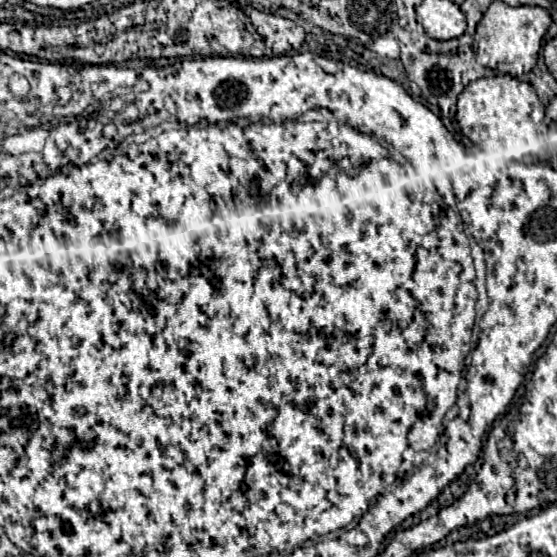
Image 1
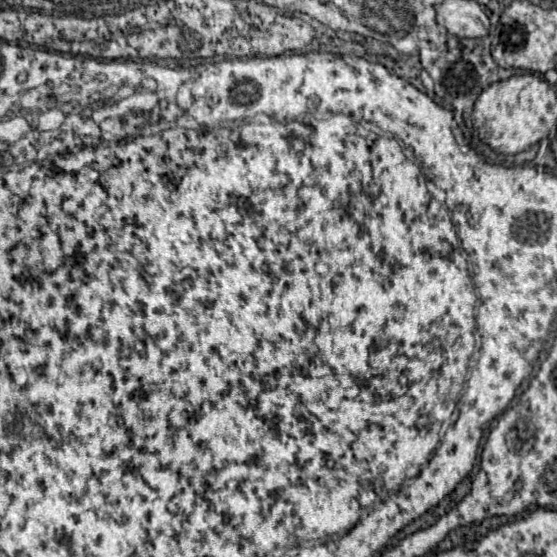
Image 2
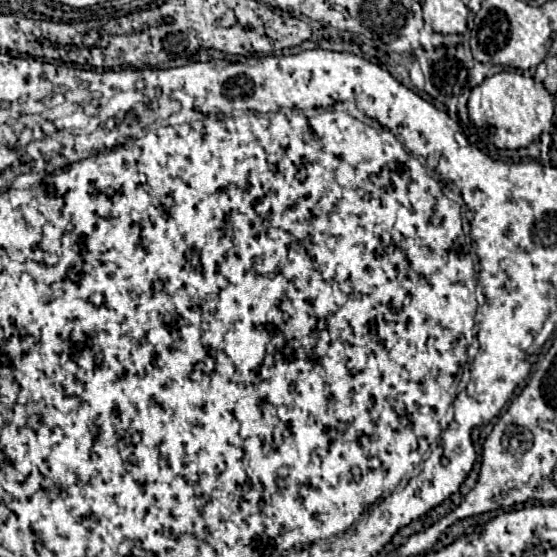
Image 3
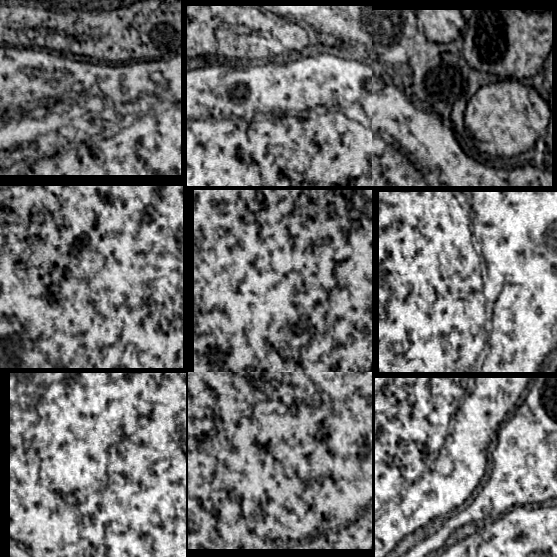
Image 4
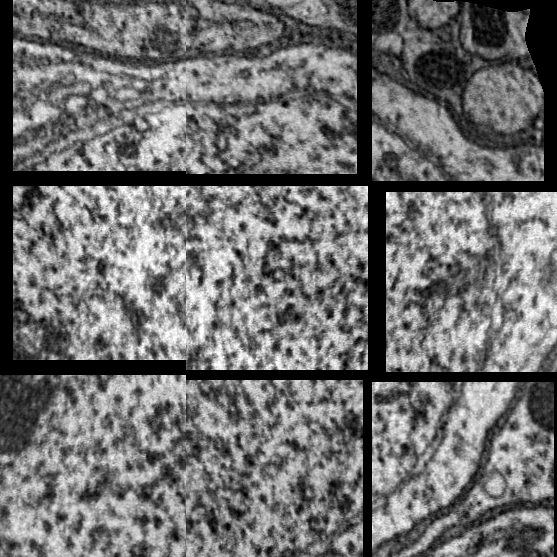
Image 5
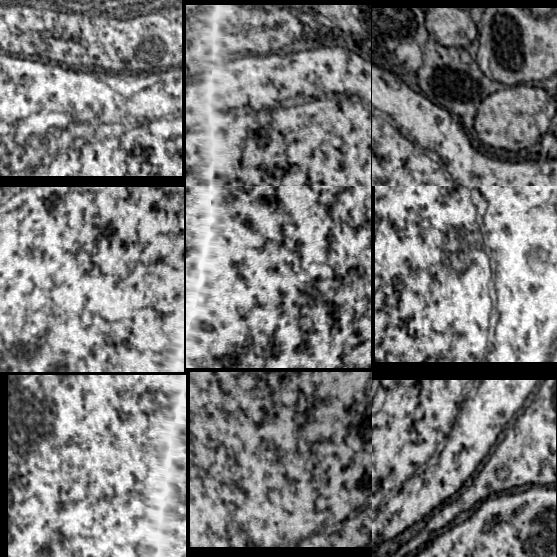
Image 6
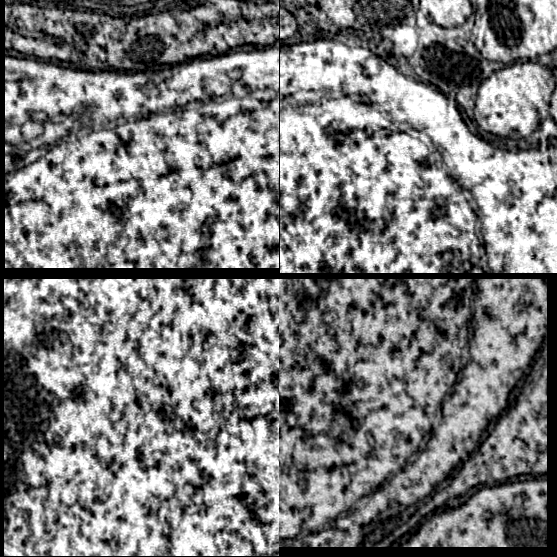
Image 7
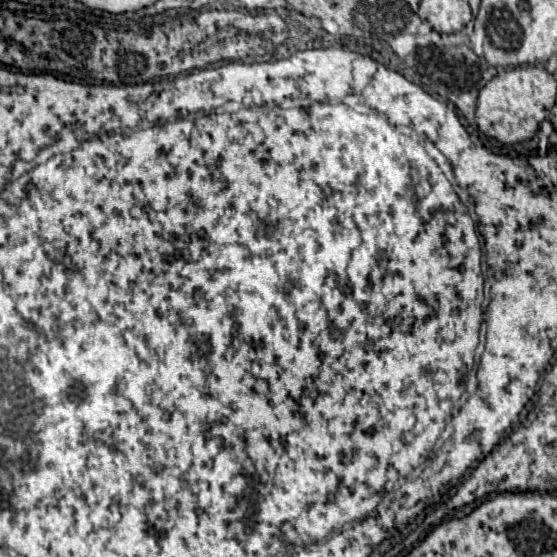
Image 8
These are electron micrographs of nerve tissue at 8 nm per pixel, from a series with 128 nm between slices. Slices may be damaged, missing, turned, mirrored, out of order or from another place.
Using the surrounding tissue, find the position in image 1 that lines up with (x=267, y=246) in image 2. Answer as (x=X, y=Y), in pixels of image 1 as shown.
(x=269, y=233)

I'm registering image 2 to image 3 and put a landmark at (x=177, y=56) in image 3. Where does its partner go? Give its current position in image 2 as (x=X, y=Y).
(x=185, y=57)

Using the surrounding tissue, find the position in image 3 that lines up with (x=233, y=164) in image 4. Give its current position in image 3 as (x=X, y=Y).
(x=233, y=158)

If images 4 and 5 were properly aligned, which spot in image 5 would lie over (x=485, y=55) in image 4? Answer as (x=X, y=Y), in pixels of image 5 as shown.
(x=479, y=38)

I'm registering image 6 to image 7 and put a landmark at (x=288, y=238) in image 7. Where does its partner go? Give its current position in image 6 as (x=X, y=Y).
(x=296, y=236)

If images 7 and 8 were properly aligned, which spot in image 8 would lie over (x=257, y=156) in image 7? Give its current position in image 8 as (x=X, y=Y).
(x=252, y=167)

